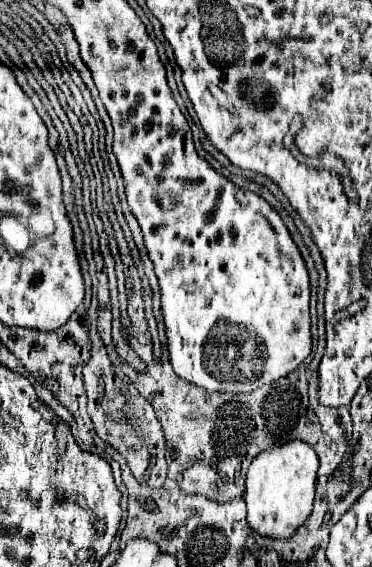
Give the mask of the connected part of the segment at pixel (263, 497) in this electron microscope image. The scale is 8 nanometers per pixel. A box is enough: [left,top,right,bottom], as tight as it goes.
[244,440,318,538]

